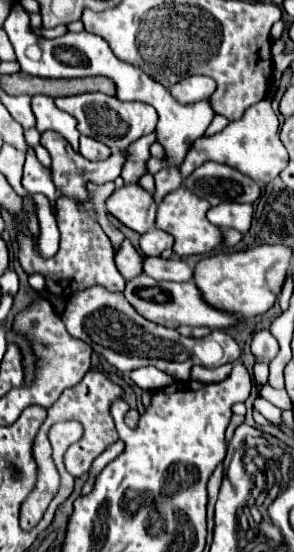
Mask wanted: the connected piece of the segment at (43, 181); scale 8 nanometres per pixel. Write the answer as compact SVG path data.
M29 146L25 156L26 166L23 170L23 177L21 183L29 193L43 193L49 203L51 203L51 211L55 215L55 185L51 183L51 173L49 169L45 169L43 165L37 160L34 149Z

